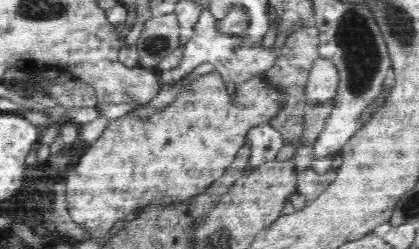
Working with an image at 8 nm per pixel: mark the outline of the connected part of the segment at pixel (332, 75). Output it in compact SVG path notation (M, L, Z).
M319 57L311 67L307 84L304 89L304 97L313 106L319 103L332 101L337 94L339 86L339 71L329 59Z

